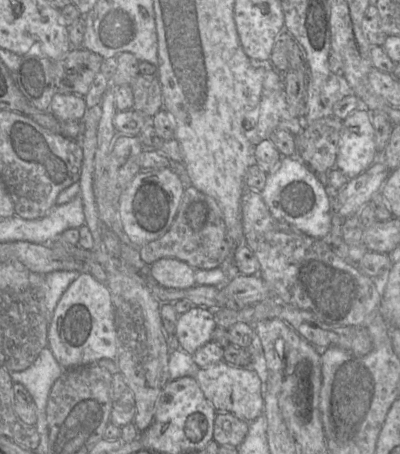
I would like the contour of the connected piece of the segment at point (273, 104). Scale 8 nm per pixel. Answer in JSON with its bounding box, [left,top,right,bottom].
[245,90,304,146]

